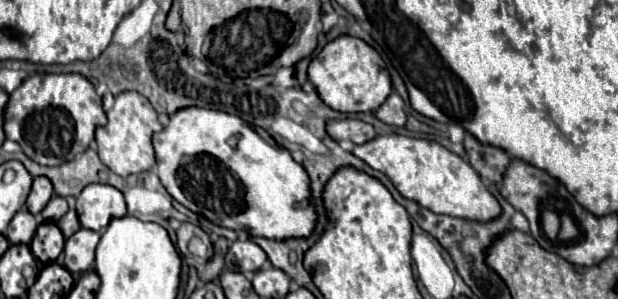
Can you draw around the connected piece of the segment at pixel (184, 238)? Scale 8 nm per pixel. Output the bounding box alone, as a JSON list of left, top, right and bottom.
[177,223,205,255]

